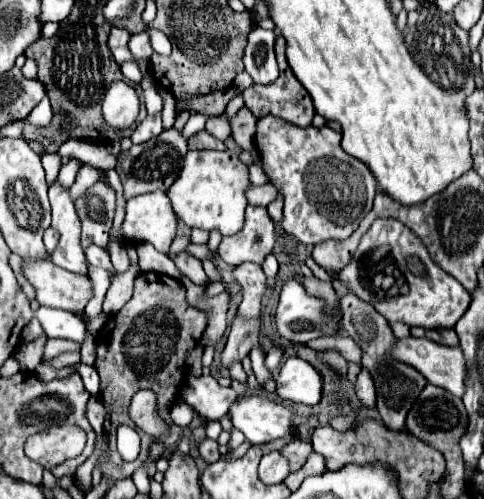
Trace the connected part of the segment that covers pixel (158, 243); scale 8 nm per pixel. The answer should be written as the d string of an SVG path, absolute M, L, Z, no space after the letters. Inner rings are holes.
M152 192L126 202L126 218L120 234L132 242L152 242L158 252L168 254L176 236L176 224L178 218L166 192Z

